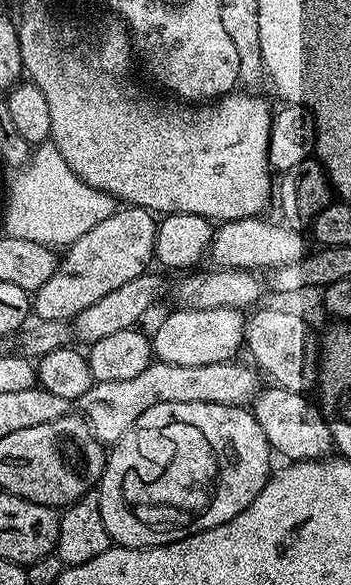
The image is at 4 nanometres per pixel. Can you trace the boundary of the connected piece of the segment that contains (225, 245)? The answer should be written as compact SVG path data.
M249 216L248 218L219 223L215 227L214 237L210 240L209 263L216 268L245 268L247 270L263 268L263 270L269 270L300 262L308 252L306 240L302 237L303 233L296 228L287 228L285 223L277 222L278 224L273 224L272 221L266 219L262 216Z

